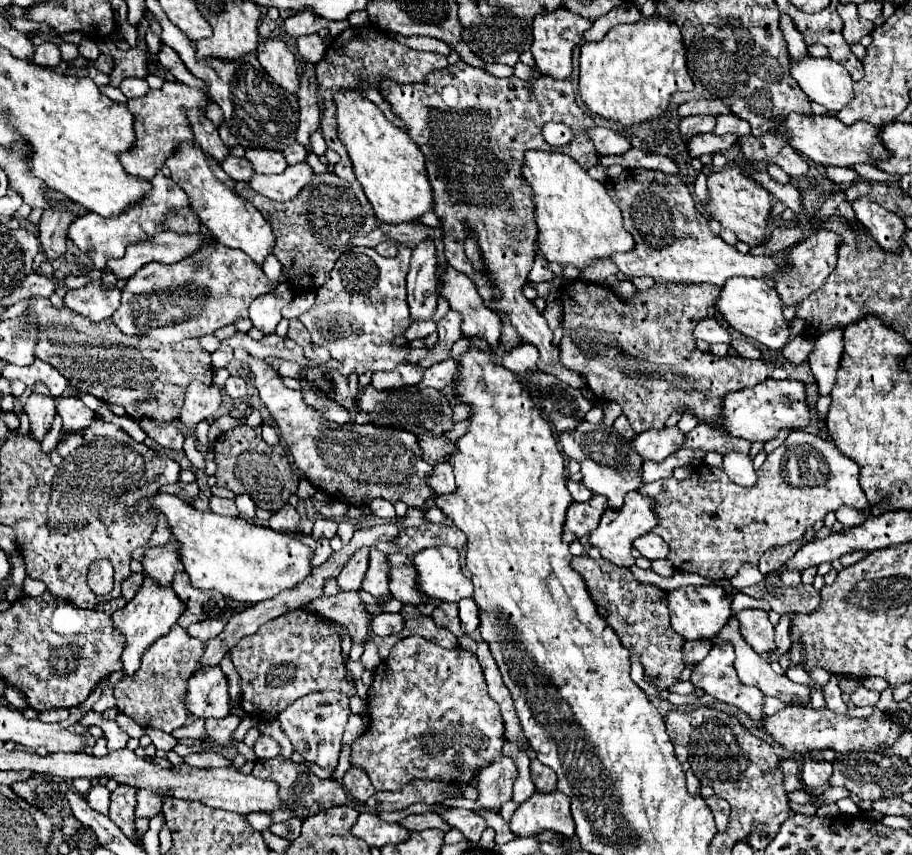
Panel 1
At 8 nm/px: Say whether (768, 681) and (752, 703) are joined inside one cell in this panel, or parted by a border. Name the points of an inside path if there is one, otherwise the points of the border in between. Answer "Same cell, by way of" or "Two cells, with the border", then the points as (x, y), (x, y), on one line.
Two cells, with the border (731, 642), (735, 649), (736, 660), (734, 661), (734, 667), (736, 668), (739, 682), (745, 683), (747, 686), (758, 687), (765, 696)

